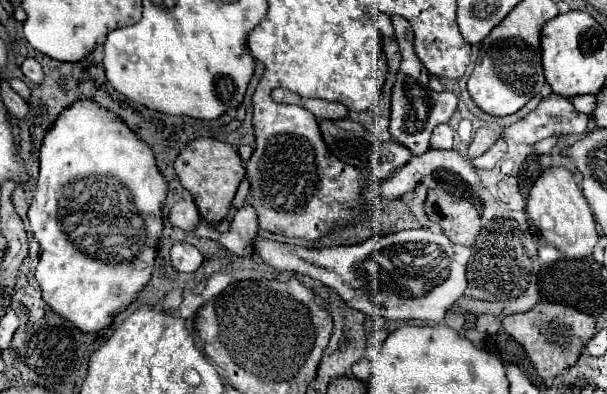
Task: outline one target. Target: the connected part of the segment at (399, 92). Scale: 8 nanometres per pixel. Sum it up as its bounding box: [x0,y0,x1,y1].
[389,16,459,154]

